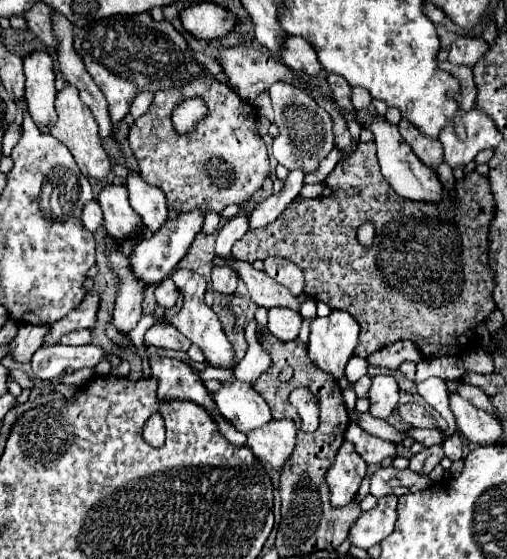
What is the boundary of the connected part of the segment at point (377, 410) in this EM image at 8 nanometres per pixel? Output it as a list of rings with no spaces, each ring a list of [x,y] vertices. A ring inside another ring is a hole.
[[[375,375],[373,385],[369,389],[369,413],[377,419],[389,419],[397,409],[399,387],[391,375]]]

